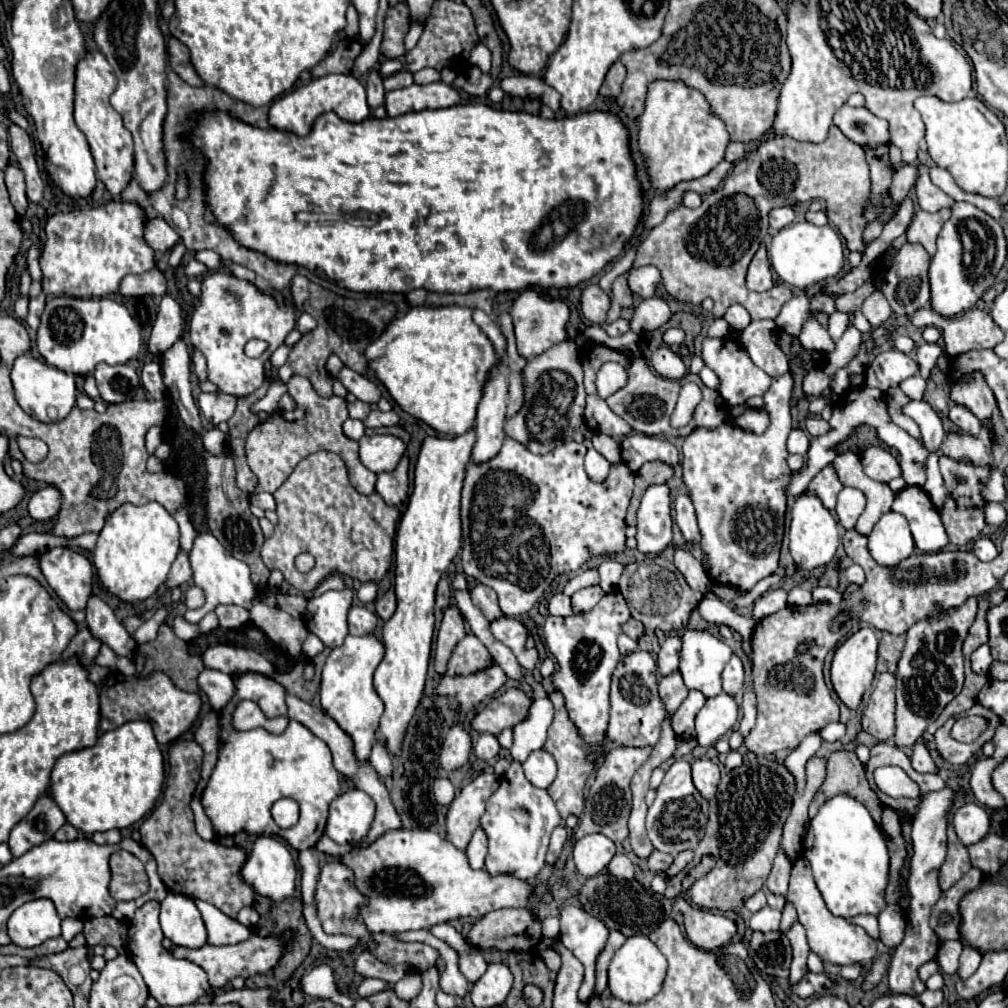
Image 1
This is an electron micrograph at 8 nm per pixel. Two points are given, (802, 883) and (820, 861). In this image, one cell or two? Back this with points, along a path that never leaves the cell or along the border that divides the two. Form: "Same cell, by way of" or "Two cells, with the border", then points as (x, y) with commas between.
Two cells, with the border (801, 856), (808, 860), (817, 890), (821, 893), (829, 912), (835, 916), (848, 919)

